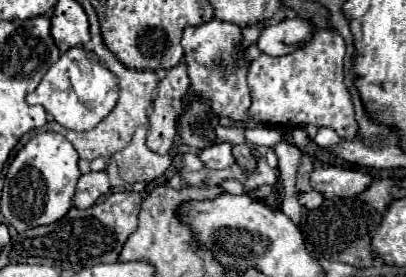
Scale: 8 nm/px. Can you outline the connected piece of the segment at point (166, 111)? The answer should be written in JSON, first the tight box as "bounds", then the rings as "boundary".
{"bounds":[146,63,190,155],"boundary":[[[186,63],[166,71],[166,77],[158,85],[154,99],[154,111],[150,113],[146,145],[158,155],[168,155],[172,143],[178,139],[178,115],[182,111],[182,97],[190,89]]]}

